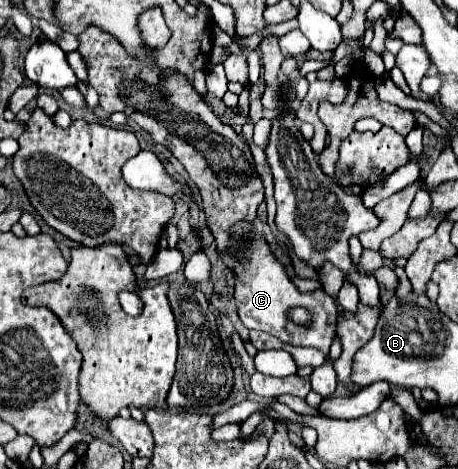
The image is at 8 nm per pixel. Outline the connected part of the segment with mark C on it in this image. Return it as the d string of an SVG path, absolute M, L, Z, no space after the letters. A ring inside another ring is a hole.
M239 223L239 225L231 227L231 235L233 235L233 245L237 245L241 241L245 245L245 251L239 261L235 261L231 255L221 255L221 259L235 273L235 301L237 301L239 317L245 323L245 327L271 333L277 339L281 339L283 343L293 345L293 347L315 347L321 353L325 353L325 359L329 363L331 361L329 345L333 341L335 327L337 327L337 307L335 307L333 299L325 291L315 291L315 293L297 291L293 281L287 277L283 265L271 253L261 231L255 229L253 225ZM293 307L309 309L311 323L309 325L293 323L287 315L287 311L291 311Z

